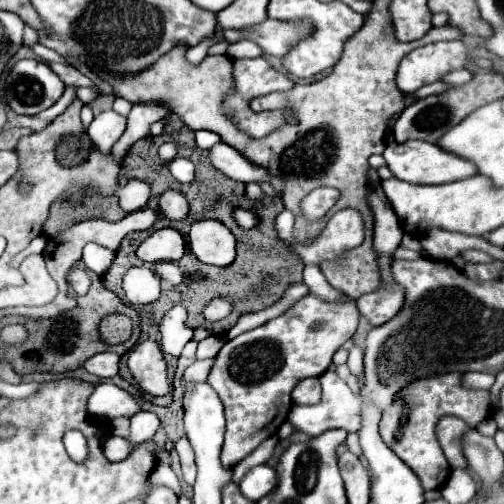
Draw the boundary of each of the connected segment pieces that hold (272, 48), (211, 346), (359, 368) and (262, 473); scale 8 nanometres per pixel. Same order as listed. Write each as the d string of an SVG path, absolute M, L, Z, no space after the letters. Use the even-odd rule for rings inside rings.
M264 20L260 24L246 26L246 28L240 28L240 30L236 30L236 28L224 30L224 38L228 42L240 42L242 38L252 40L264 50L264 54L282 58L310 30L312 30L312 26L310 26L308 20L306 22Z
M210 335L198 343L196 358L207 359L215 357L226 341L226 336Z
M358 346L350 348L348 368L354 376L364 376L364 350L362 348L358 348Z
M266 464L264 466L256 466L256 468L252 468L252 470L248 470L244 474L244 478L240 480L238 486L240 486L240 492L246 498L258 502L262 496L270 494L272 488L276 486L276 472L270 466L266 466Z

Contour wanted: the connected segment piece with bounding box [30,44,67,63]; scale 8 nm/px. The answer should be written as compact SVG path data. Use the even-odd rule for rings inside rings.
M32 44L30 46L42 60L46 60L46 62L50 62L50 60L56 60L56 62L62 62L62 63L67 63L66 60L62 60L56 52L52 52L50 48L46 48L46 46L42 46L42 44Z

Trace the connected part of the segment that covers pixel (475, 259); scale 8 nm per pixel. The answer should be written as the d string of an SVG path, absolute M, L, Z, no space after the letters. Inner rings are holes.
M466 250L460 254L467 262L472 263L489 263L494 259L485 252L480 250Z

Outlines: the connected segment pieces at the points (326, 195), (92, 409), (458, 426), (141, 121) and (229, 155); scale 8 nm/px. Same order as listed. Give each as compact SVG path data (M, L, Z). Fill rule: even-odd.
M330 187L317 188L310 192L302 202L302 216L308 222L316 222L326 216L340 197L340 192Z
M102 382L88 398L88 414L94 418L131 418L136 412L140 412L138 402L128 392L108 382Z
M444 416L436 424L438 442L440 442L450 466L458 466L458 468L466 468L468 466L464 456L462 456L462 446L460 446L460 438L462 438L462 434L466 430L468 430L466 422L456 418L456 416Z
M134 104L127 117L126 132L122 138L112 146L112 158L120 166L128 154L128 150L134 142L150 134L150 126L162 118L166 118L166 110L162 106L146 106L146 104Z
M218 142L218 144L214 144L208 150L208 154L210 154L212 166L216 166L216 170L220 170L222 174L226 174L228 178L244 182L244 184L248 184L248 182L268 182L278 192L282 192L282 184L280 184L278 178L272 178L266 168L258 168L252 162L248 162L232 146L228 146L224 142Z

